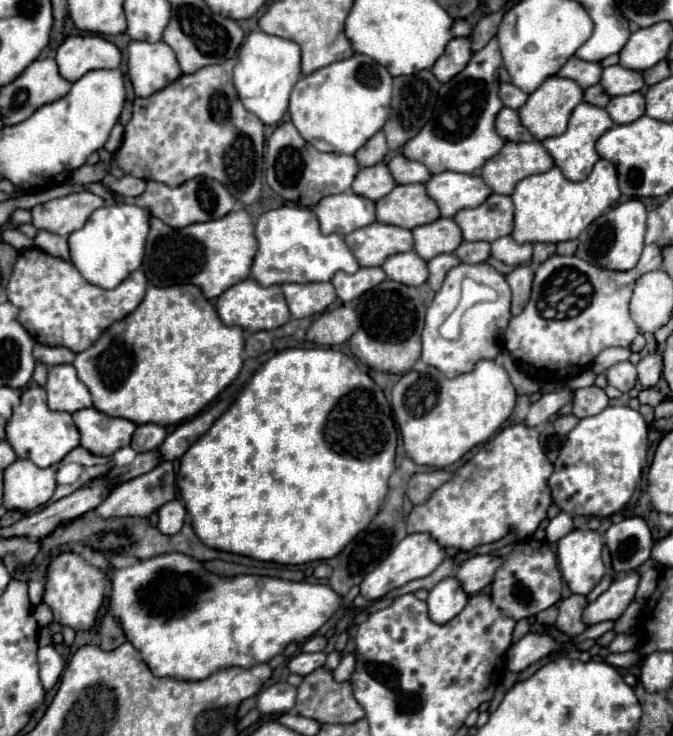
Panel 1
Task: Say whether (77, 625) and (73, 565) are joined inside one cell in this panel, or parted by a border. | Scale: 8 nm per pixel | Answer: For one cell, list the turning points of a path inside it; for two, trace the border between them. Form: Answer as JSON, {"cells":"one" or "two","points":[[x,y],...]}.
{"cells":"one","points":[[74,613],[86,596]]}

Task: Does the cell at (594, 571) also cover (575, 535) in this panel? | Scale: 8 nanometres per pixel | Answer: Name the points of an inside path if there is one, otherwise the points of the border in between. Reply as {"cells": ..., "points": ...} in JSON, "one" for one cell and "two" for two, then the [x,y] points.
{"cells":"one","points":[[592,571],[583,560],[580,544]]}

